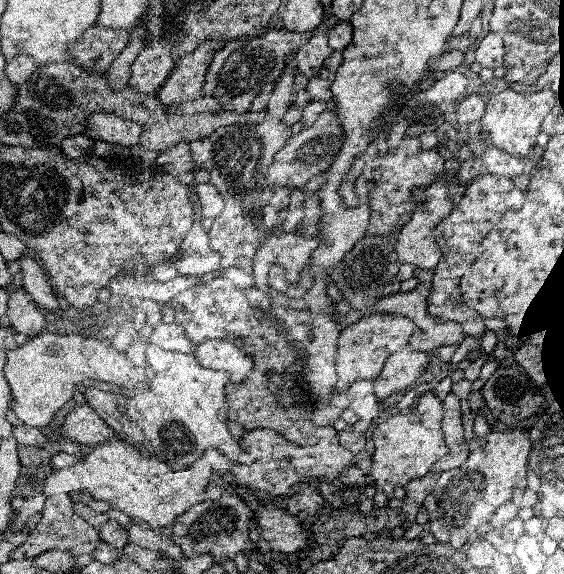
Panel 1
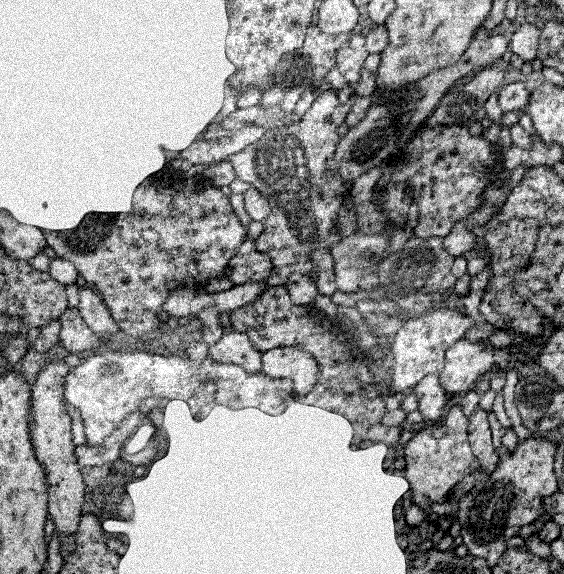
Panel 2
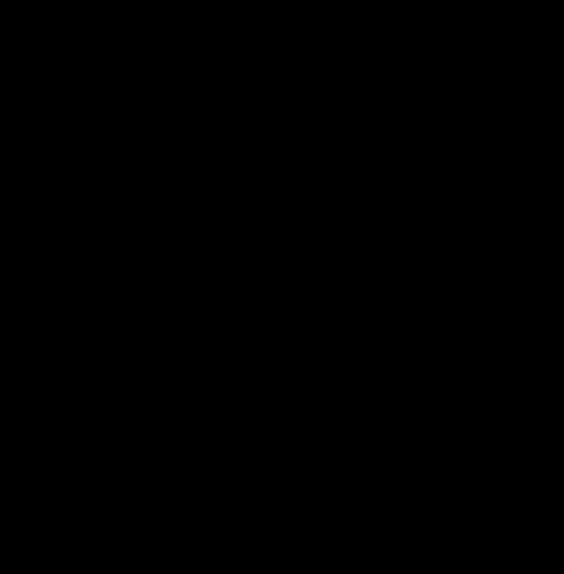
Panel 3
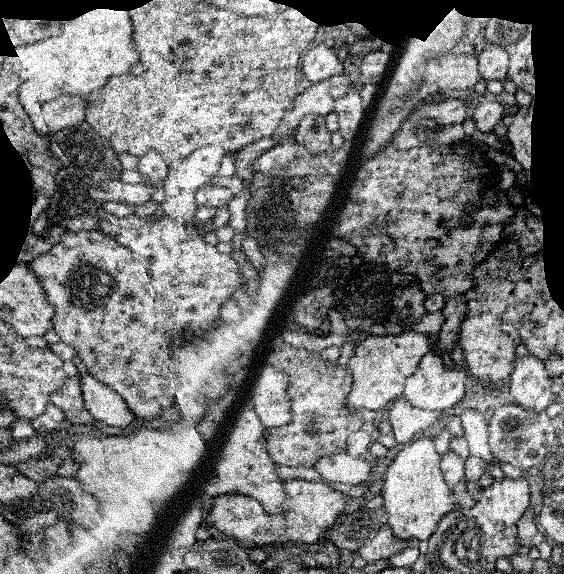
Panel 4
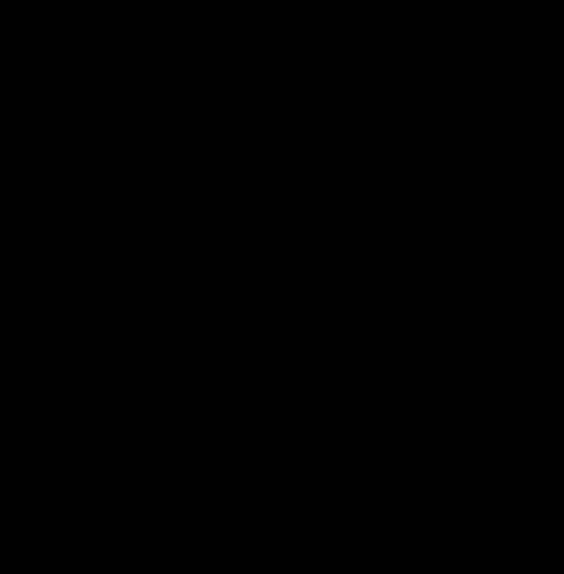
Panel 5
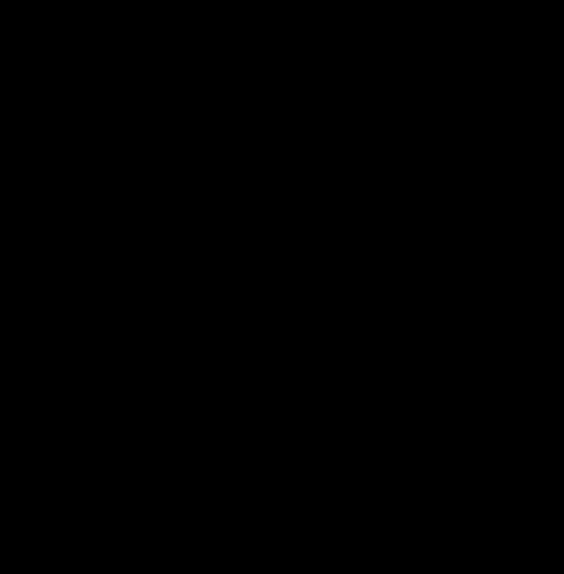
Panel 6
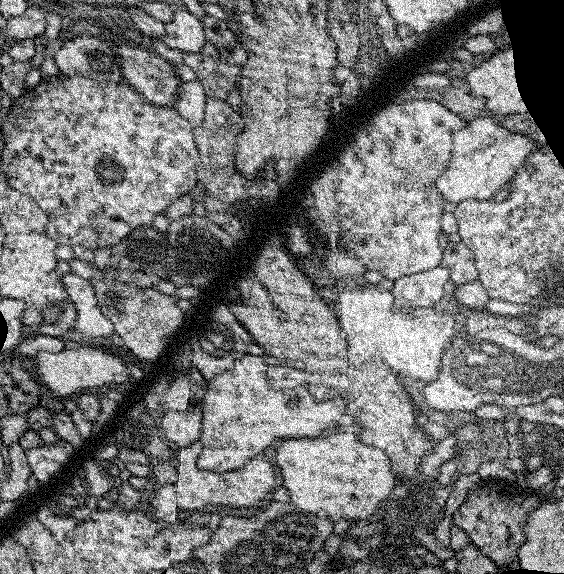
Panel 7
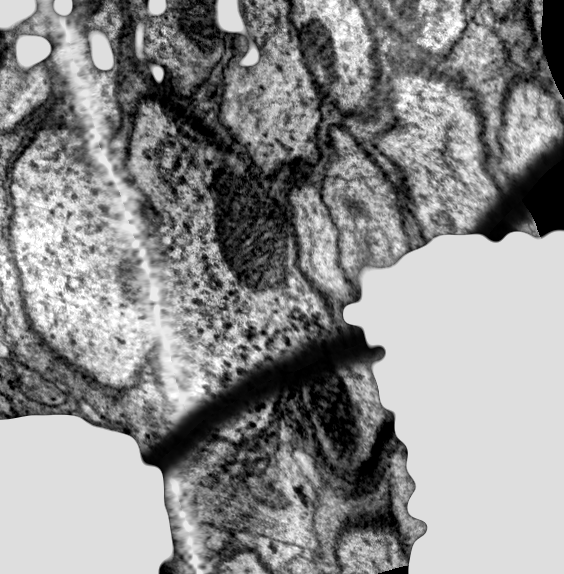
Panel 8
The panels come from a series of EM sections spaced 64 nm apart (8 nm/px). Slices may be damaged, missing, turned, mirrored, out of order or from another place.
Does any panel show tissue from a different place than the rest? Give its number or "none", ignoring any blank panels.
8

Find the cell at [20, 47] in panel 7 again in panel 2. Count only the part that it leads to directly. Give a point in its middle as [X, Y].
[514, 95]

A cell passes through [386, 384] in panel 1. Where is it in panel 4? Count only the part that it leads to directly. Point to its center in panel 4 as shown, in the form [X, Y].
[437, 388]

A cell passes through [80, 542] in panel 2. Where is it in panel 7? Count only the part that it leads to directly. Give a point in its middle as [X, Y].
[493, 518]

